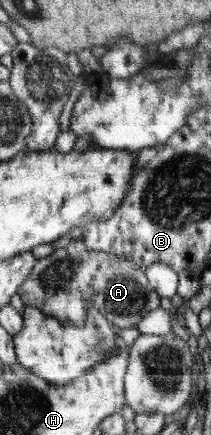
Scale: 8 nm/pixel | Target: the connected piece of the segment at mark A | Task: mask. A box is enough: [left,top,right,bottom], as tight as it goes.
[18,239,161,329]

